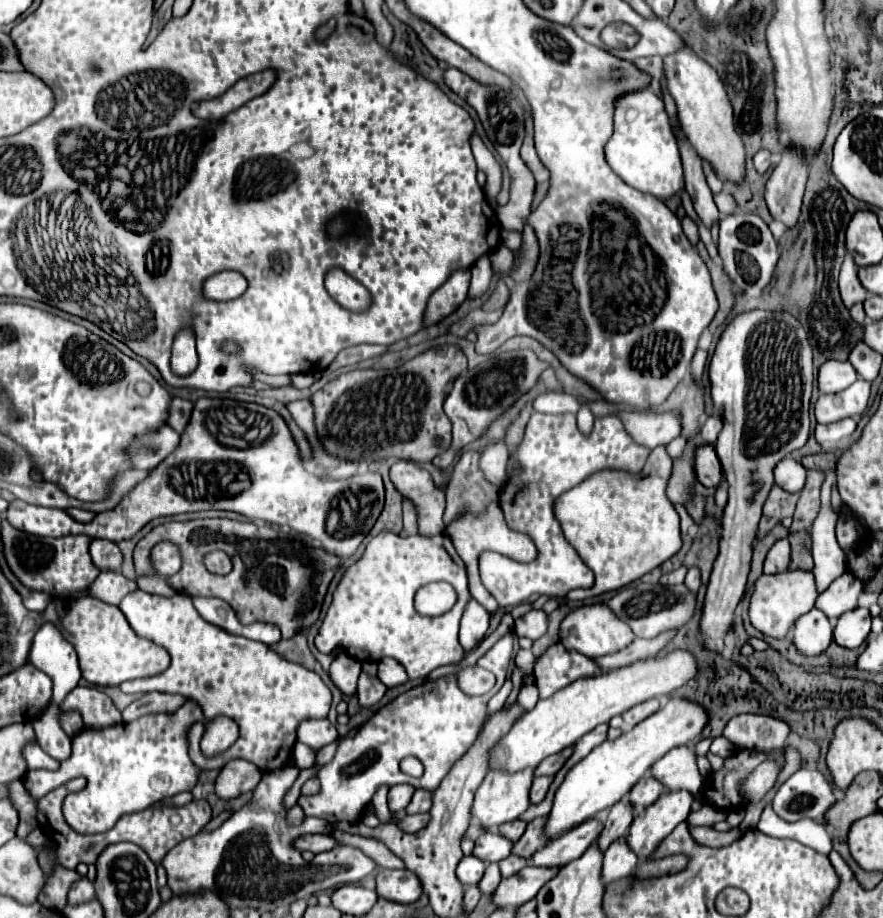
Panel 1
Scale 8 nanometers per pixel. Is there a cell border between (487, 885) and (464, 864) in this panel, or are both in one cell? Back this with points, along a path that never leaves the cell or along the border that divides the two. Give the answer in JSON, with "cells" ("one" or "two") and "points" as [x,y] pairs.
{"cells":"two","points":[[478,885],[479,881],[481,881],[483,875],[485,874],[485,871],[487,870],[488,863]]}

